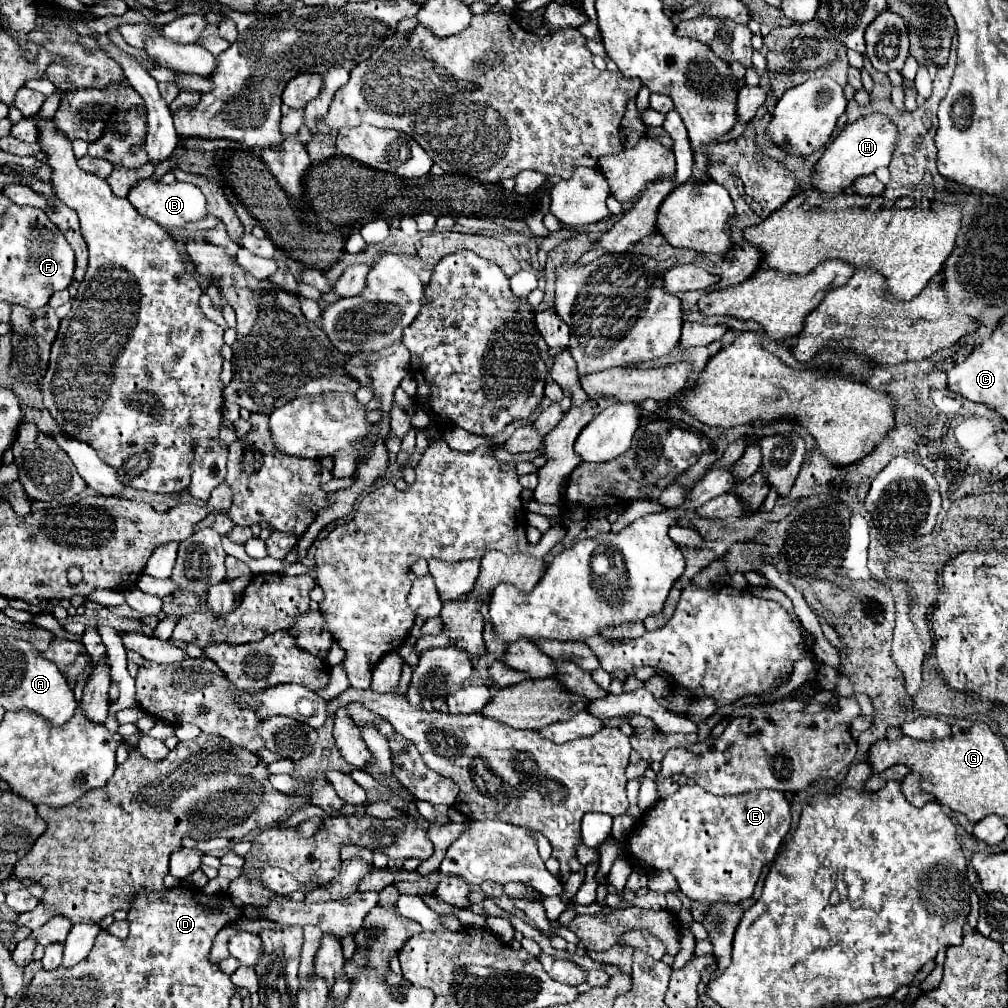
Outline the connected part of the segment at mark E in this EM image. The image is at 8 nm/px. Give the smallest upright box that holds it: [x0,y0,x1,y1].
[624,785,790,905]

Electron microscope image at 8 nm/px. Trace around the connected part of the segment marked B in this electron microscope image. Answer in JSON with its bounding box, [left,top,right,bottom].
[128,179,206,231]

